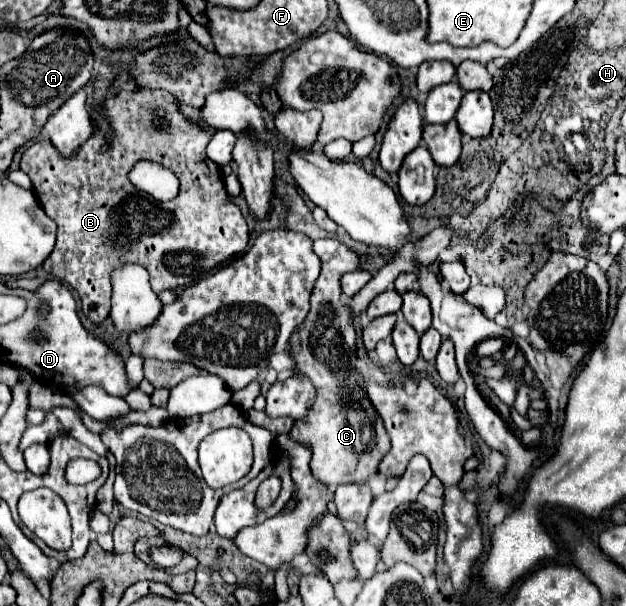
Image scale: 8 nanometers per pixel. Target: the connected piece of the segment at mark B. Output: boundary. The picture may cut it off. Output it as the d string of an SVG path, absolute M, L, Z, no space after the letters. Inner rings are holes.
M148 88L120 90L116 96L106 98L106 100L96 108L96 114L98 114L98 116L108 124L108 128L112 130L110 138L108 138L108 134L106 134L102 128L98 128L98 122L92 118L94 134L90 136L88 144L84 144L84 146L78 150L78 154L76 154L74 158L66 158L66 160L64 160L64 158L58 156L58 152L52 148L50 140L38 140L38 142L34 142L32 146L28 146L28 148L24 150L20 168L30 176L32 186L34 186L34 194L36 194L36 198L40 200L44 212L58 224L56 246L54 246L54 250L50 252L48 260L44 260L42 268L44 268L48 274L52 274L52 276L60 278L62 282L70 284L70 286L78 292L78 296L80 296L80 302L82 302L82 314L84 314L90 322L94 322L94 324L102 324L102 322L108 318L108 314L110 314L112 272L114 272L116 268L122 268L122 266L128 264L128 262L132 262L132 264L140 264L140 266L144 266L144 268L148 270L148 274L150 274L150 284L152 284L152 290L154 290L156 294L160 294L162 290L178 290L178 292L182 292L184 288L188 288L188 284L192 284L192 282L196 282L196 280L202 280L204 276L210 276L210 274L218 268L218 264L224 264L224 262L228 262L230 258L234 258L236 254L244 252L244 248L246 248L246 244L248 244L248 226L246 226L246 220L244 220L240 208L238 208L238 206L228 198L228 194L226 194L220 166L216 166L216 164L206 156L206 146L208 146L208 142L210 142L210 138L212 138L212 132L206 130L206 128L202 128L202 126L198 126L198 124L188 122L188 120L178 112L176 98L174 98L170 92L164 92L164 90L148 90ZM158 106L166 110L168 120L170 120L168 126L154 126L154 124L152 124L150 114L152 114L152 110L158 108ZM140 160L156 160L158 164L164 164L164 168L170 168L170 170L178 176L178 180L180 180L180 192L178 192L178 196L172 198L172 200L168 200L168 202L156 202L156 200L152 200L152 196L144 196L144 192L136 192L136 188L132 188L132 182L128 180L128 172L130 172L132 166L134 166L136 162L140 162Z

